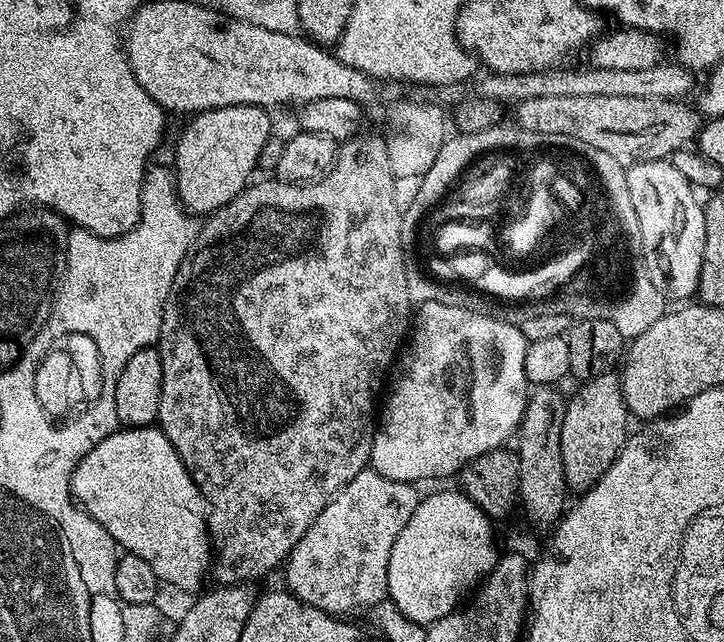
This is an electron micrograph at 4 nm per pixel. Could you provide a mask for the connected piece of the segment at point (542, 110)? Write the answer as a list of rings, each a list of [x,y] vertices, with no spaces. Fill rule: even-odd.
[[[594,94],[593,96],[552,96],[550,98],[526,98],[521,104],[515,105],[514,117],[515,123],[521,128],[526,130],[534,130],[538,134],[558,134],[559,136],[565,136],[567,139],[578,138],[581,142],[586,142],[590,146],[596,147],[598,150],[603,150],[605,154],[610,154],[610,158],[614,158],[614,162],[623,164],[625,166],[631,166],[633,164],[641,164],[642,162],[654,162],[655,160],[667,160],[675,157],[675,152],[679,148],[684,148],[688,143],[695,141],[700,135],[700,129],[702,127],[702,117],[699,112],[691,103],[681,102],[680,100],[663,100],[662,98],[613,98],[604,96],[602,94]]]

